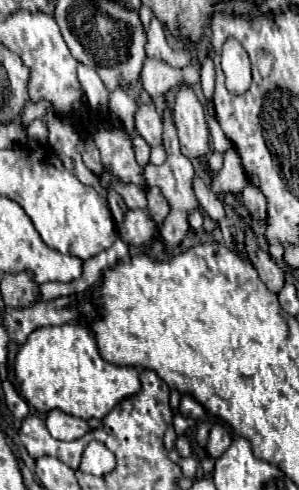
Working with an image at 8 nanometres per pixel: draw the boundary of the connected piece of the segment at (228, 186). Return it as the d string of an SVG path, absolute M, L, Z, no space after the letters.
M234 148L224 154L224 166L210 180L210 190L222 200L226 194L238 194L246 186L246 172Z

